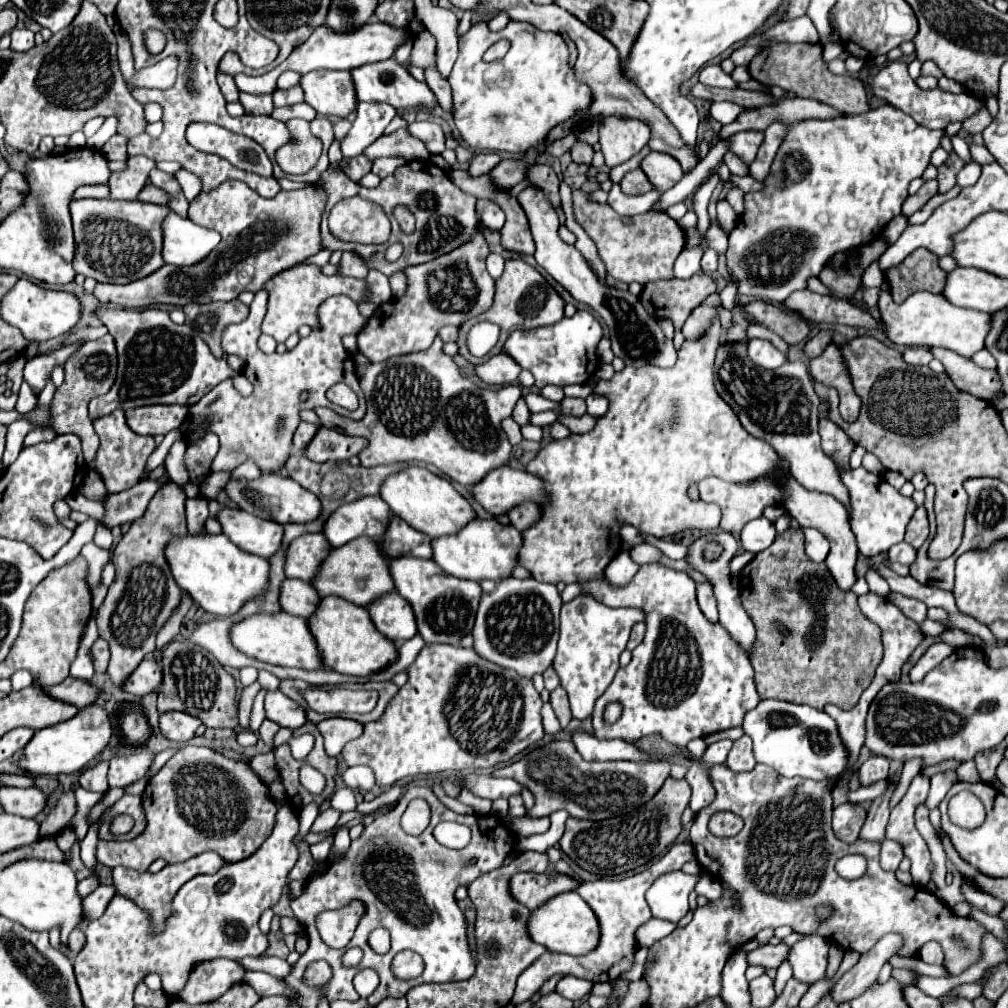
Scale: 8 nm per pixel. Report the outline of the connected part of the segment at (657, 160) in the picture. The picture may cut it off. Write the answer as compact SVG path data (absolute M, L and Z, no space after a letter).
M651 151L641 161L641 169L645 171L653 187L659 191L671 189L683 177L683 169L677 163L677 159L673 159L673 155L665 155L659 151Z

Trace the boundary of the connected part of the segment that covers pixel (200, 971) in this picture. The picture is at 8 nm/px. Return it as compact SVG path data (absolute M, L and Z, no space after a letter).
M231 959L203 961L193 969L185 989L177 995L187 1003L206 1003L219 998L233 984L242 981L245 967Z

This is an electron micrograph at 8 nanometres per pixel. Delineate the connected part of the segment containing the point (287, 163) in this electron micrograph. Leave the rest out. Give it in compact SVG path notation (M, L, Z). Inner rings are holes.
M289 119L285 125L295 139L276 151L275 160L286 174L305 173L317 163L322 143L312 135L310 123L304 119Z

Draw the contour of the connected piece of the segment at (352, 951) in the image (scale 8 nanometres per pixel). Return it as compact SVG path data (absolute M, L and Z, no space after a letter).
M357 947L350 948L344 954L342 958L342 962L346 966L356 967L358 966L362 956L363 956L363 952L360 948Z

